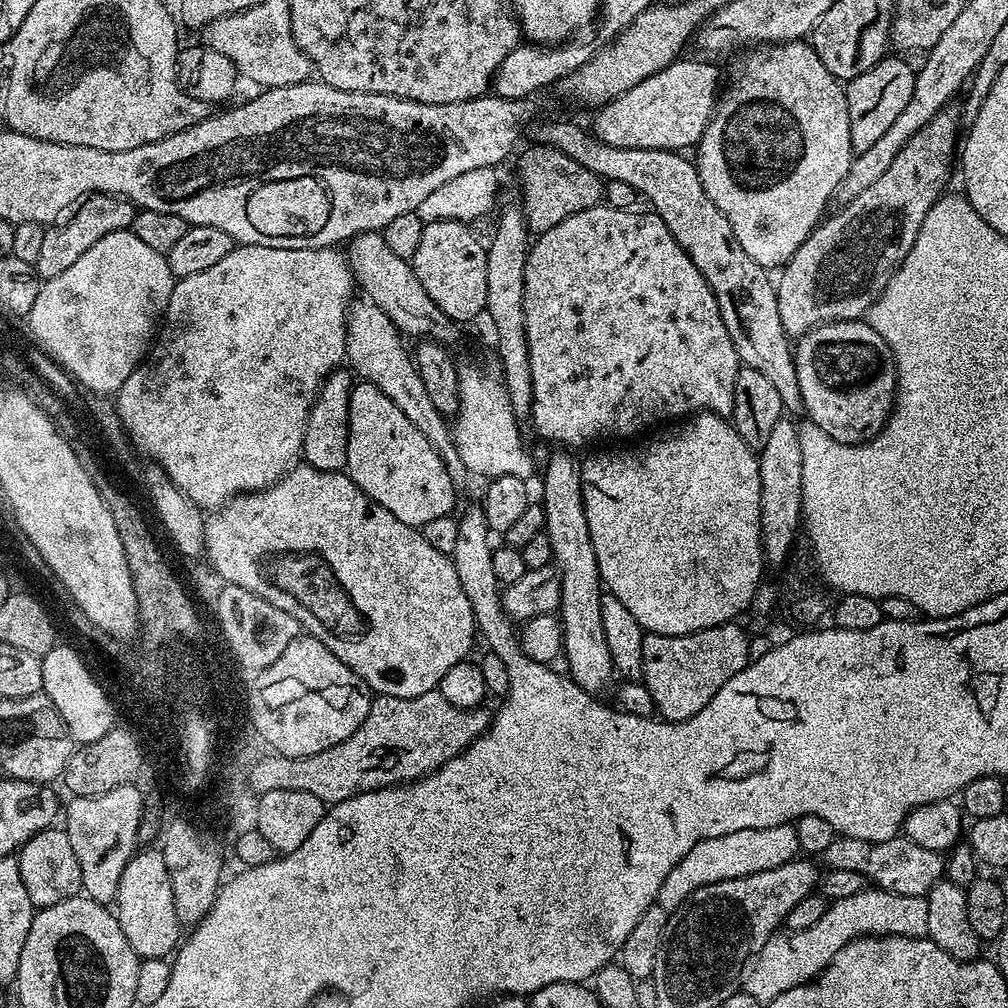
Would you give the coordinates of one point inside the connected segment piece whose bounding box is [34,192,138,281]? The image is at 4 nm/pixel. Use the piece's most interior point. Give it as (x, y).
(100, 214)

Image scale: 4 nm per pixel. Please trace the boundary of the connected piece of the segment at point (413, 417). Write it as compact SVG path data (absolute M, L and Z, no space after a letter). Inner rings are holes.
M366 298L357 299L349 307L346 360L349 365L352 363L351 371L361 381L378 386L378 390L382 390L382 394L386 394L386 398L390 398L390 402L394 402L394 406L398 406L398 410L402 410L402 414L406 414L406 418L410 418L410 422L414 422L414 426L426 434L426 442L438 450L453 484L463 486L470 480L466 462L458 458L449 421L438 410L438 406L434 406L430 394L426 394L426 386L422 386L422 378L409 349L408 352L404 349L404 343L405 337L394 326L394 322L390 322L390 318L386 318L386 314L382 314L382 310L378 310L378 306Z

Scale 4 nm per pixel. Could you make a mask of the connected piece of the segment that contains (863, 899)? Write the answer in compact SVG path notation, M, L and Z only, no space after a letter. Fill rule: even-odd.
M865 890L850 894L850 898L833 900L828 909L810 926L810 930L789 932L777 930L762 946L762 950L751 961L750 967L742 977L742 991L755 1000L759 996L778 998L794 986L815 980L827 968L841 944L849 944L859 936L919 936L927 937L928 910L927 899L910 894L894 894L879 890Z

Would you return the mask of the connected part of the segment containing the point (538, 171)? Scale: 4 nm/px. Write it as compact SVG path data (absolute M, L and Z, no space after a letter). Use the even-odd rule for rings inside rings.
M532 144L520 156L520 196L524 199L522 211L528 227L539 234L558 226L570 214L597 207L605 199L606 184L577 160L562 154L562 150Z

